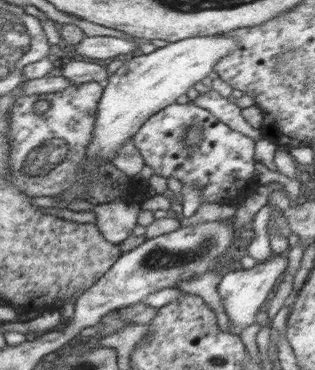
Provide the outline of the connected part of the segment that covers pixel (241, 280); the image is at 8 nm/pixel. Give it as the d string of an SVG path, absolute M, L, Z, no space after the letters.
M281 254L271 260L259 262L255 268L249 270L230 271L219 281L217 292L222 300L224 299L224 309L233 324L234 335L240 335L243 328L261 321L262 315L259 308L267 300L269 292L273 290L275 280L281 277L287 267L288 257Z

